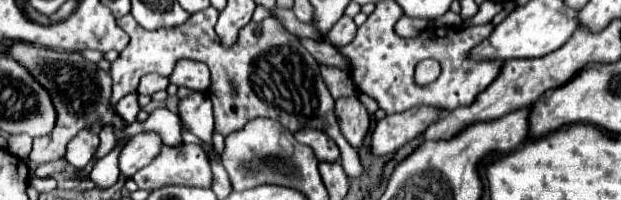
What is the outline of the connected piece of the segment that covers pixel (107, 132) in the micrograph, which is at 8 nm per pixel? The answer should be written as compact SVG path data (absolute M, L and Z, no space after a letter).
M104 126L100 132L100 146L98 146L98 152L94 154L94 160L100 160L102 156L106 156L114 146L116 146L114 126Z

